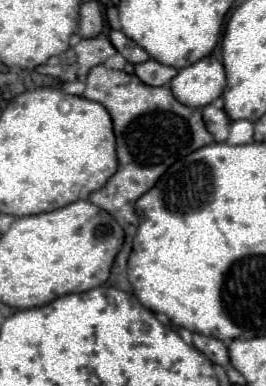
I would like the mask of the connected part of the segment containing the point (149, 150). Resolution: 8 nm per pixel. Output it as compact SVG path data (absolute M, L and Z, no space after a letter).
M95 66L87 74L85 92L87 100L99 102L107 108L113 118L113 130L117 138L117 172L107 180L103 188L93 192L89 200L109 212L125 230L125 242L113 262L111 276L105 282L107 286L121 288L131 292L131 284L127 280L127 256L131 252L131 242L137 232L139 216L135 212L135 202L159 180L159 176L177 160L185 158L189 152L203 148L213 142L213 136L207 132L201 120L201 112L197 108L183 106L175 100L169 86L147 86L135 74L129 76L121 70L109 70L103 66Z

